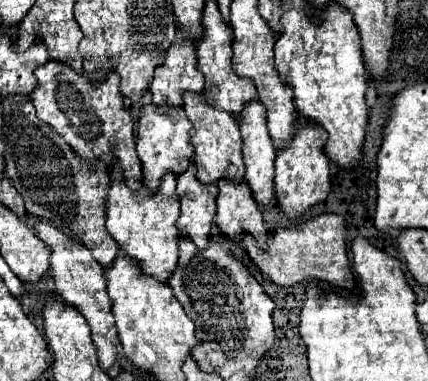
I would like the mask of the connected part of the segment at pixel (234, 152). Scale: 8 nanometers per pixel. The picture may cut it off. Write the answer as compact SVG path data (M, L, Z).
M184 94L184 112L188 112L188 120L194 124L194 132L190 136L190 144L194 146L194 164L196 164L196 176L202 184L216 184L218 180L244 180L244 160L242 160L242 136L238 122L224 110L216 110L206 102L204 94Z

